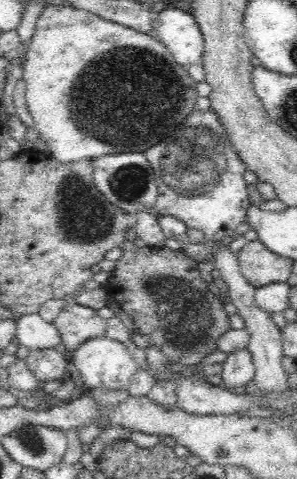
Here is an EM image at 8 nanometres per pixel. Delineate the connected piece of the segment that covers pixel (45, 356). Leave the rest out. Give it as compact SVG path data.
M37 350L31 351L25 361L42 385L65 378L65 370L70 360L68 355L59 354L57 350Z

